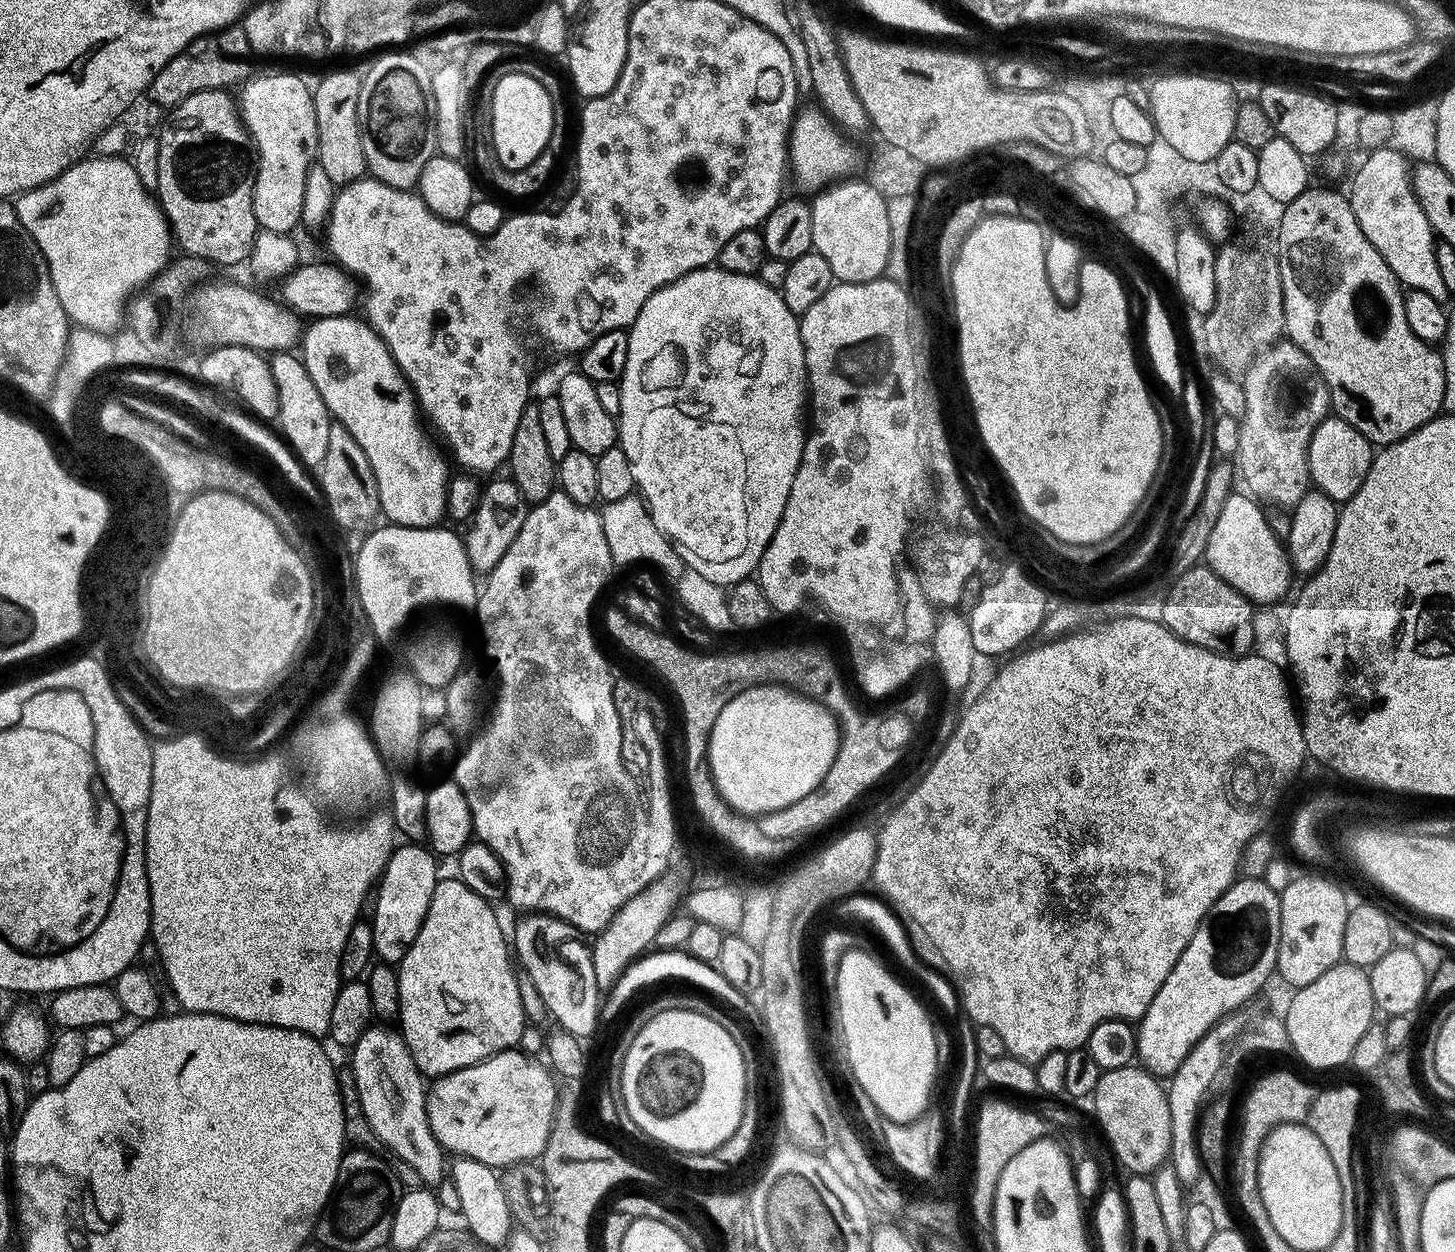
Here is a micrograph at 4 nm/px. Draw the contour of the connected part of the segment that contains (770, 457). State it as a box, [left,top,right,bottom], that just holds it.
[618,266,810,586]

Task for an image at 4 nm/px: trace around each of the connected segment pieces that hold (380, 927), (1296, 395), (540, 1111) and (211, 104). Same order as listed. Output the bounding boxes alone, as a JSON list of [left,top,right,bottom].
[[370,842,438,966],[1234,338,1332,508],[426,1050,558,1170],[154,88,258,265]]

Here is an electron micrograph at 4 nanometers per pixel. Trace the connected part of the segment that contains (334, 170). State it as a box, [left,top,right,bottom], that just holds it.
[312,68,368,186]

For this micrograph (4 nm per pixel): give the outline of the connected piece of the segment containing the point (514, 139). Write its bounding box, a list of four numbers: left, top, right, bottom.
[492,70,556,172]

